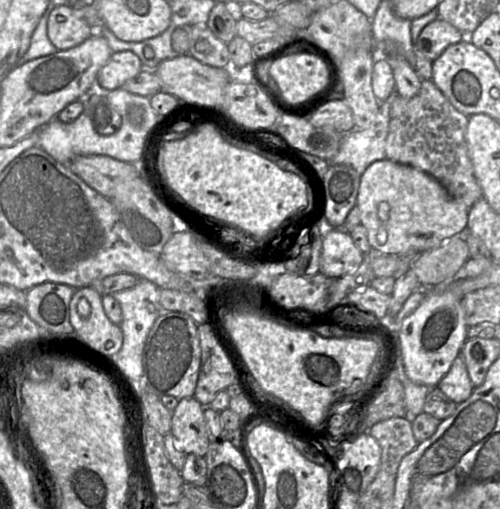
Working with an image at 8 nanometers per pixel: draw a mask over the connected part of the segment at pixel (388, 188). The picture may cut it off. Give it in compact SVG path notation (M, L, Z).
M389 159L372 162L361 174L356 205L360 211L360 224L366 229L371 248L391 256L411 251L426 252L467 228L469 208L454 199L435 178L423 170Z

